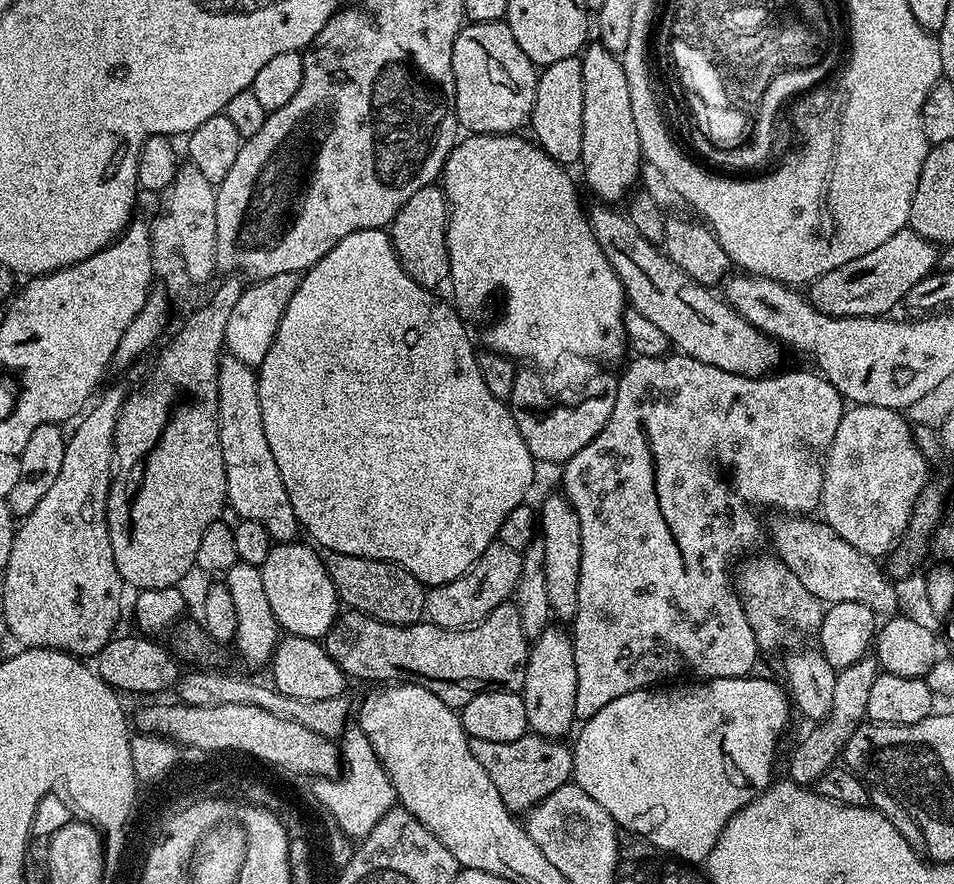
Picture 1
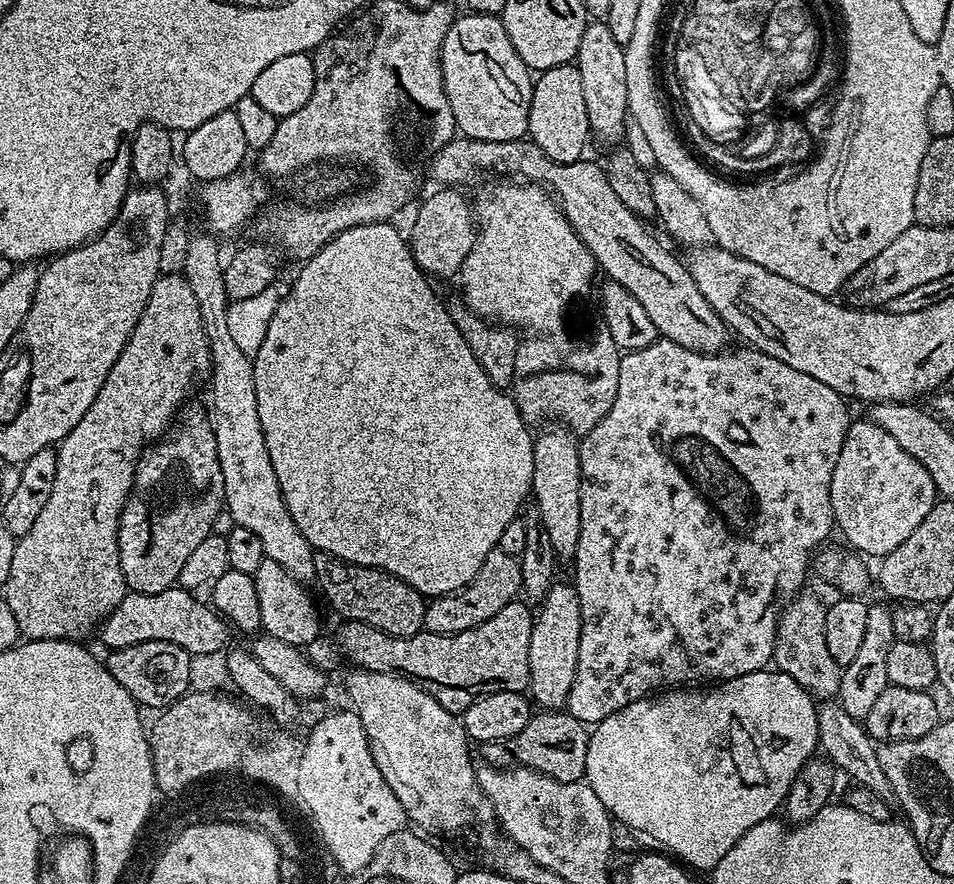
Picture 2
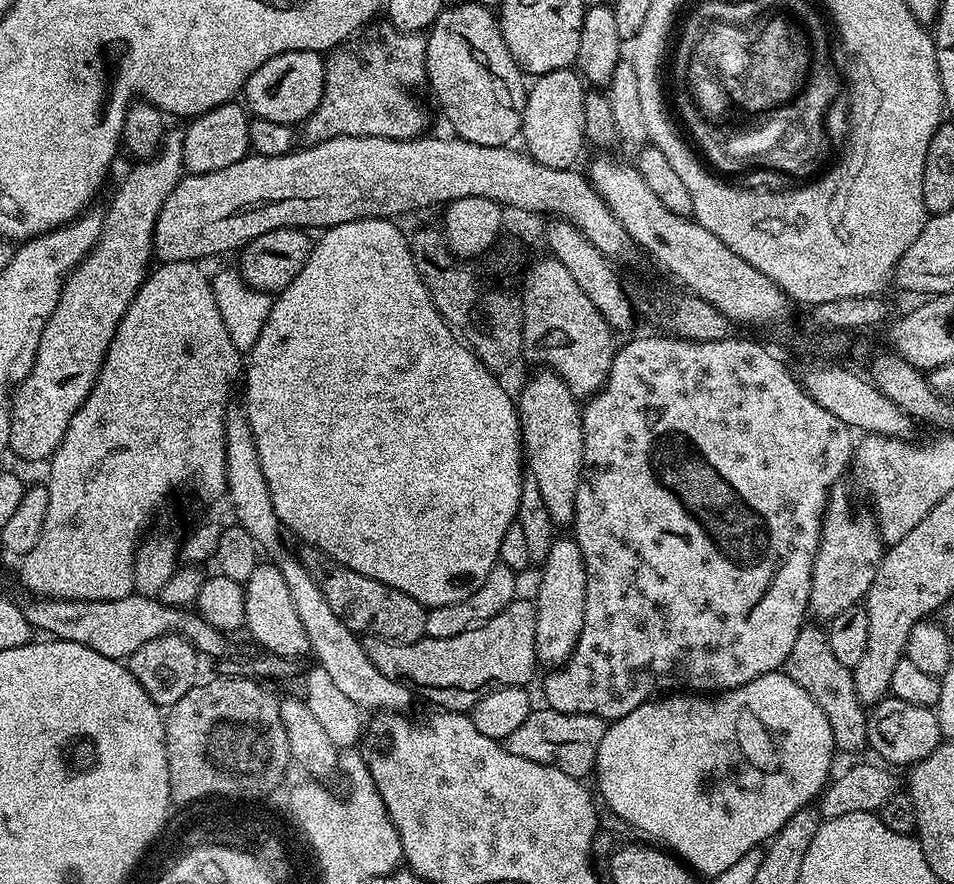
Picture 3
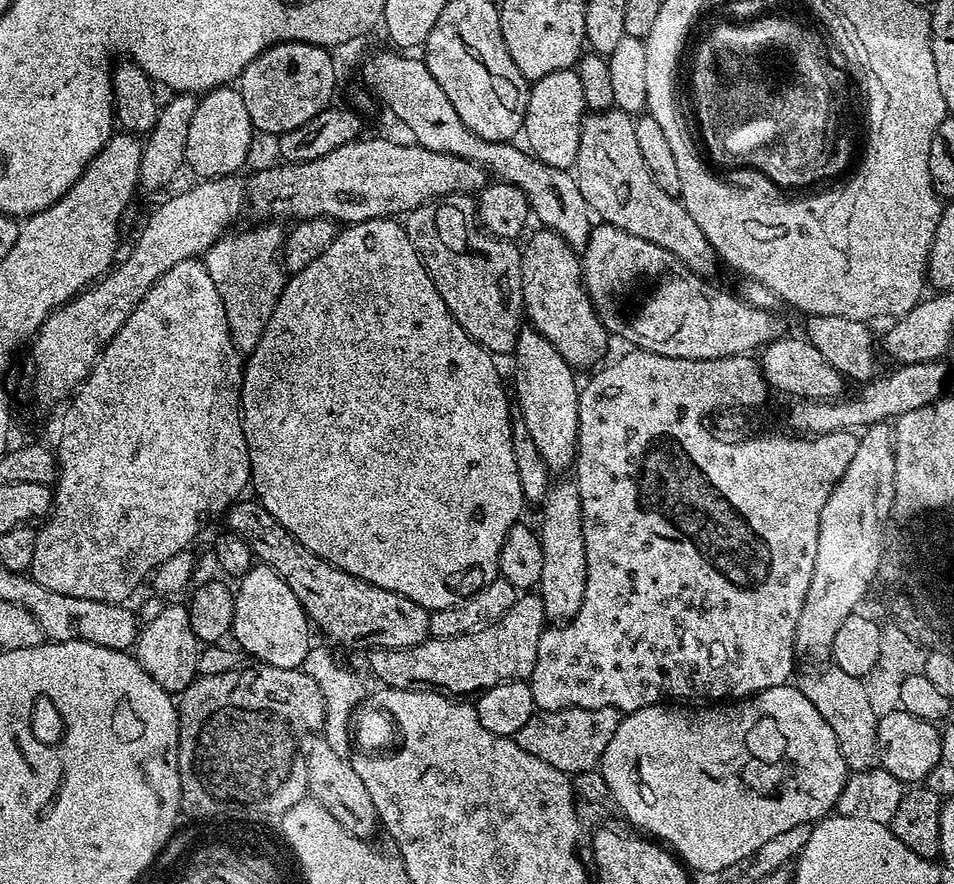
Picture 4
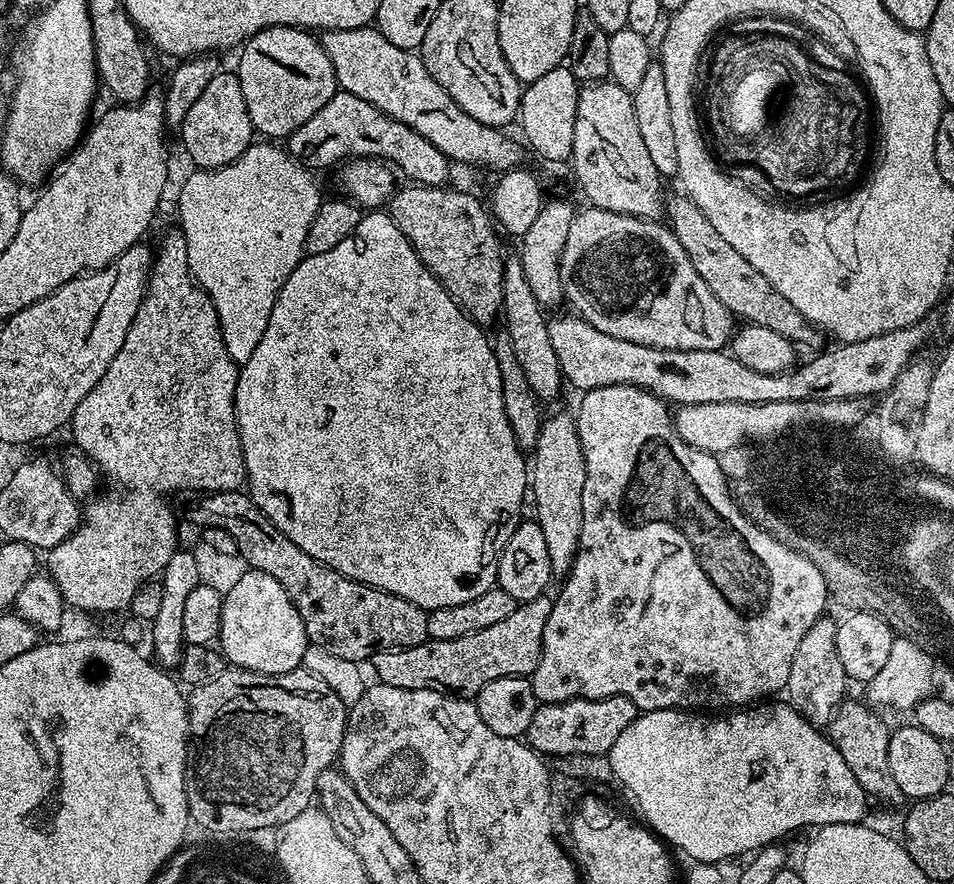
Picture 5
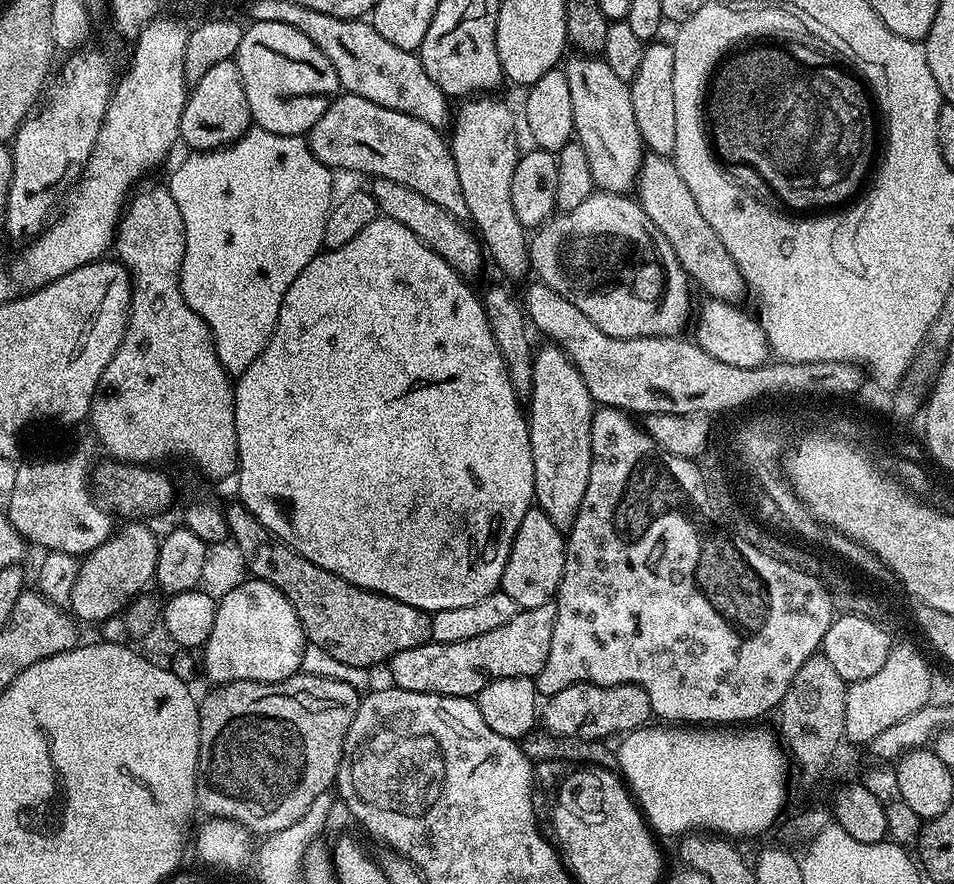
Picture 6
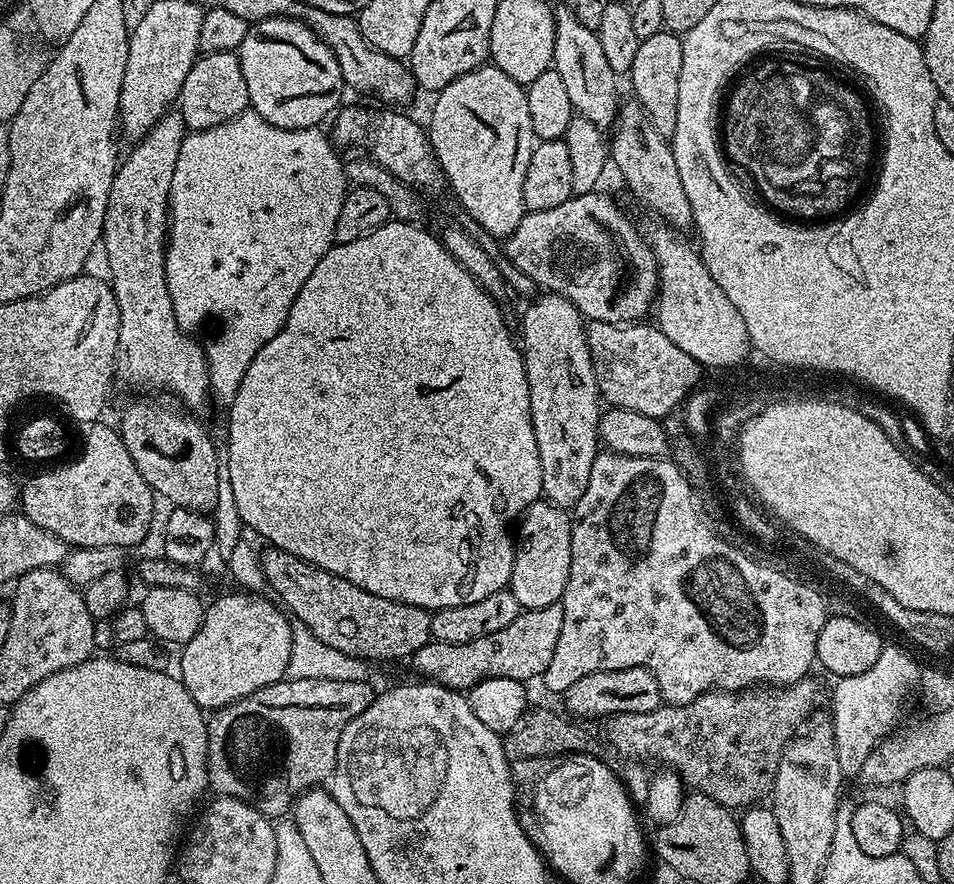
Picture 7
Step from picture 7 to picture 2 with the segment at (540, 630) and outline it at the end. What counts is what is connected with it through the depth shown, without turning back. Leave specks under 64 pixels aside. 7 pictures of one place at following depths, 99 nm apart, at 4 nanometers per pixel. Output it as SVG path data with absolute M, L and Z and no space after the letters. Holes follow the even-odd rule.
M517 598L512 600L506 606L502 606L502 610L498 610L498 614L494 614L494 618L490 618L486 622L482 622L478 626L474 626L470 630L462 630L447 636L446 634L434 634L433 632L419 632L413 636L391 636L382 630L378 630L369 624L363 624L357 620L344 620L341 628L336 632L336 644L340 647L340 652L346 659L356 668L365 668L371 672L381 672L382 674L394 674L395 676L405 676L407 680L412 680L421 688L426 690L426 694L430 694L441 704L446 710L457 714L463 714L472 703L481 696L492 695L498 691L514 691L527 693L530 688L530 634L532 633L532 621L534 619L533 609L528 609L529 605L523 599Z

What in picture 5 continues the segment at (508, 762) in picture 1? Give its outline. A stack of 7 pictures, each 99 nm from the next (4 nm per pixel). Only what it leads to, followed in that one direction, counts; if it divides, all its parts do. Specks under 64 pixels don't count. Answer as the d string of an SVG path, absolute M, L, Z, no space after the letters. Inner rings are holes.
M611 696L601 700L567 700L561 704L540 704L530 721L526 743L545 758L559 758L570 754L602 754L607 756L618 734L630 726L638 715L634 702L625 696Z

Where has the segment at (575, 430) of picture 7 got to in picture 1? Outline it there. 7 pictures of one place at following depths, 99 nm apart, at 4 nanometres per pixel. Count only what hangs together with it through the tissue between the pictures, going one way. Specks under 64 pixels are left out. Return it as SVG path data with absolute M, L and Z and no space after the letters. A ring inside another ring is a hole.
M549 626L539 638L531 641L526 662L526 678L522 695L526 706L526 722L535 735L564 738L577 723L576 691L578 670L574 666L571 635L560 626Z

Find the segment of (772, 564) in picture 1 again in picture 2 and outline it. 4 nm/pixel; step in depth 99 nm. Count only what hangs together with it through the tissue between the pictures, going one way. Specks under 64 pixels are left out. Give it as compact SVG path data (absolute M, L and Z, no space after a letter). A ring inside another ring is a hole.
M804 592L782 608L776 621L776 641L771 663L779 671L790 674L790 678L794 678L794 682L802 685L813 698L836 698L840 695L842 666L834 662L830 649L826 647L827 613L825 601Z

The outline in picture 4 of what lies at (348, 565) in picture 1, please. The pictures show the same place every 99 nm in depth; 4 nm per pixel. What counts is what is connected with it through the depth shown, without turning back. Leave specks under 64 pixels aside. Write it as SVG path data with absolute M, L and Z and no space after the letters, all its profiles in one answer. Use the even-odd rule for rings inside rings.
M241 498L227 509L227 531L233 532L250 546L253 557L265 564L290 590L313 625L316 624L336 644L344 648L409 648L429 639L429 609L402 598L382 586L374 586L354 574L346 574L329 560L318 558L298 542L252 498ZM249 499L249 500L248 500Z

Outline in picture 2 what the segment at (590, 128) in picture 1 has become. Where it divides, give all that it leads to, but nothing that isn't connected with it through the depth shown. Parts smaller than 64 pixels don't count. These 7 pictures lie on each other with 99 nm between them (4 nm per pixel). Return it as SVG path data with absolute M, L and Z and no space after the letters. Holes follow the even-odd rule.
M590 22L584 28L574 61L578 74L582 74L582 91L586 94L586 114L592 127L591 135L595 139L597 136L598 139L605 140L608 146L623 141L630 120L624 49L625 45L619 44L614 34L610 34L607 22Z

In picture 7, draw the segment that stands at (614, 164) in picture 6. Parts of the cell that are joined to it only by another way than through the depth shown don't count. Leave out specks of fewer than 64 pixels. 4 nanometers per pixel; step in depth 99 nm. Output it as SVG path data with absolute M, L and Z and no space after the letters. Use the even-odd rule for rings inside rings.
M557 7L555 13L556 29L554 30L552 67L558 74L562 74L562 83L566 86L566 91L570 93L573 109L579 115L590 118L590 122L594 122L598 127L605 130L611 129L616 122L616 109L618 107L618 99L616 100L618 74L614 70L610 70L610 65L606 63L606 54L602 54L602 42L598 42L593 29L582 26L582 22L578 22L578 18L574 18L574 14L570 14L568 8Z

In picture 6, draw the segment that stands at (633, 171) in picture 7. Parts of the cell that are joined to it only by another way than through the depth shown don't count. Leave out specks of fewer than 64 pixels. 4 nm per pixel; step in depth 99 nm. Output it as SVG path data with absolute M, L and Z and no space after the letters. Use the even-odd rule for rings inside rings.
M648 152L636 175L634 196L646 218L650 218L650 222L654 222L658 230L662 230L662 238L670 242L689 281L693 285L698 284L711 299L739 305L744 292L746 293L742 274L734 258L730 258L730 250L722 246L722 238L714 234L714 229L710 222L706 222L702 210L698 210L698 202L694 202L690 186L682 182L682 174L676 168L675 159Z

